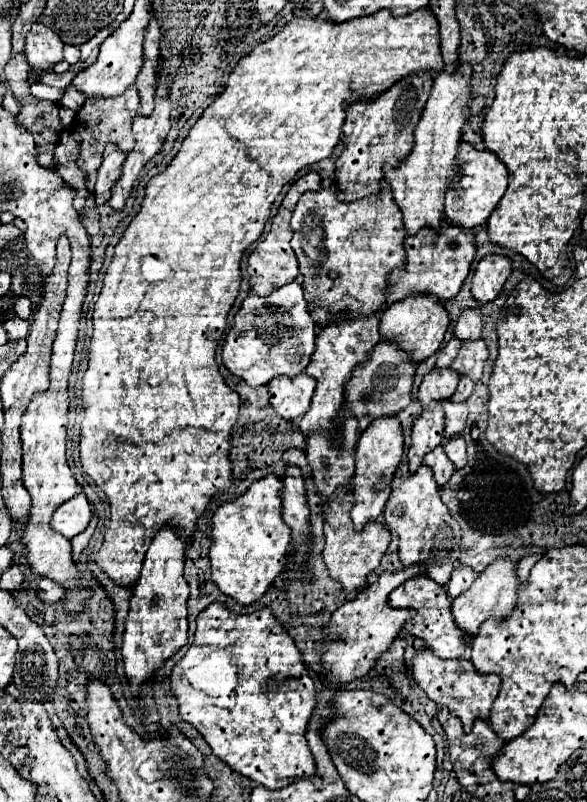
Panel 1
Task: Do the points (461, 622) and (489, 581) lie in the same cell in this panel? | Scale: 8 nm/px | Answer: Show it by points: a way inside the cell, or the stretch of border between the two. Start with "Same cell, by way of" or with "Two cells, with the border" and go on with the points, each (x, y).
Same cell, by way of (480, 604)

